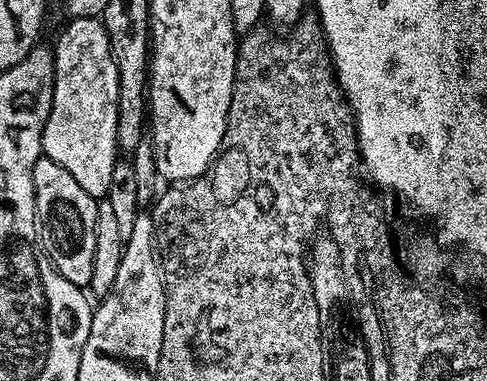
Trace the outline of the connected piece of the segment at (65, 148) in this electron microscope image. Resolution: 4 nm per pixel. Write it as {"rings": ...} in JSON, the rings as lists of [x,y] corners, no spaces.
{"rings":[[[78,16],[67,22],[54,43],[54,98],[42,134],[42,152],[69,172],[86,194],[104,198],[118,159],[118,66],[110,54],[103,19]]]}

